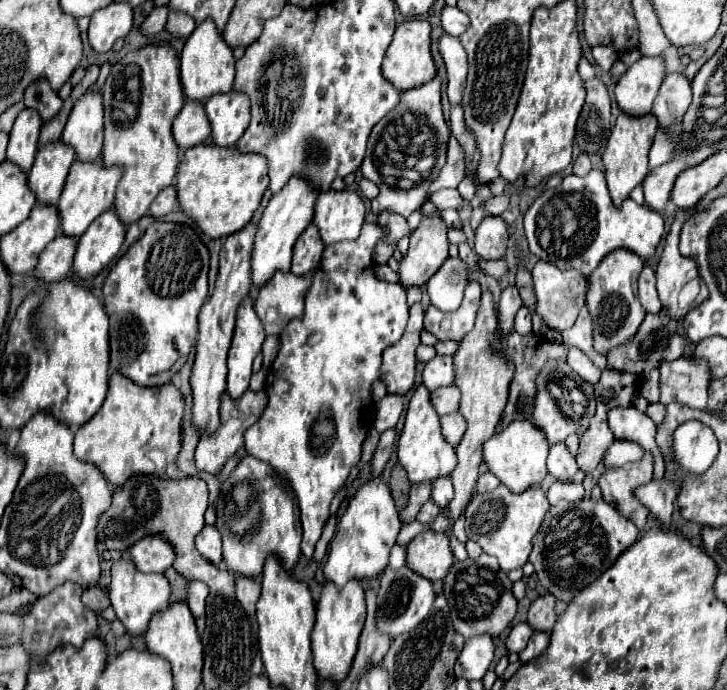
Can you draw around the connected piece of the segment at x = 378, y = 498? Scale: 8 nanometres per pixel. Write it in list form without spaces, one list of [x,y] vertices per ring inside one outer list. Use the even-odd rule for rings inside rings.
[[[380,477],[368,481],[352,497],[346,513],[338,521],[338,533],[334,535],[334,545],[330,543],[328,559],[324,563],[326,581],[334,583],[336,589],[342,589],[350,579],[370,581],[378,577],[388,565],[390,549],[396,543],[396,535],[402,527],[390,489],[382,483]]]

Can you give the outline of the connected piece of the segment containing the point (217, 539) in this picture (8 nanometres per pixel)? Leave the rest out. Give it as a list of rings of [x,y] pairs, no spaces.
[[[206,525],[196,537],[196,549],[204,559],[208,559],[214,565],[220,565],[222,563],[222,537],[218,529]]]

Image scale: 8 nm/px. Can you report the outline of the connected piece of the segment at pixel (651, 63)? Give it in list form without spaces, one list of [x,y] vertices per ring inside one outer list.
[[[642,57],[618,79],[614,97],[620,111],[628,115],[646,115],[664,79],[664,61],[660,57]]]

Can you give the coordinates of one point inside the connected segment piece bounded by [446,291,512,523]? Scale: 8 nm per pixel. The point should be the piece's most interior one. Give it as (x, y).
(482, 378)

